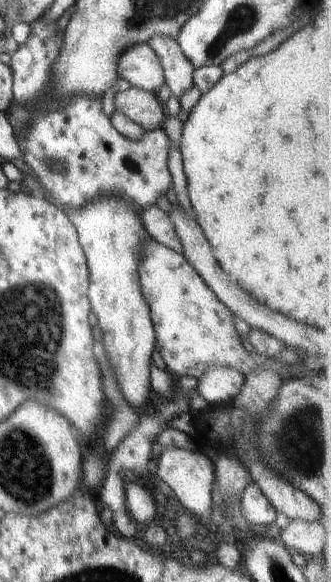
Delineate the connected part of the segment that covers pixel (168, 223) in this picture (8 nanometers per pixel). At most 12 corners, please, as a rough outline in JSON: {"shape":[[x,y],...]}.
{"shape":[[143,208],[141,221],[157,243],[182,254],[169,213]]}

